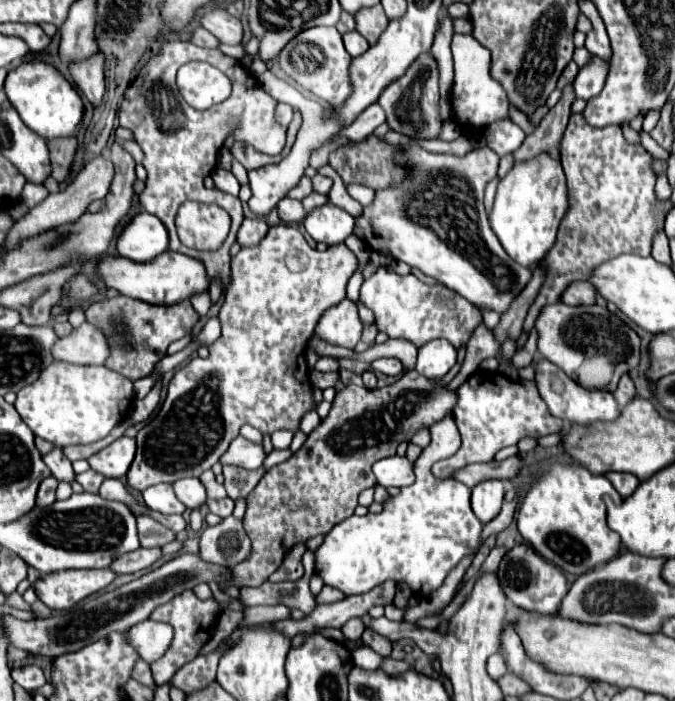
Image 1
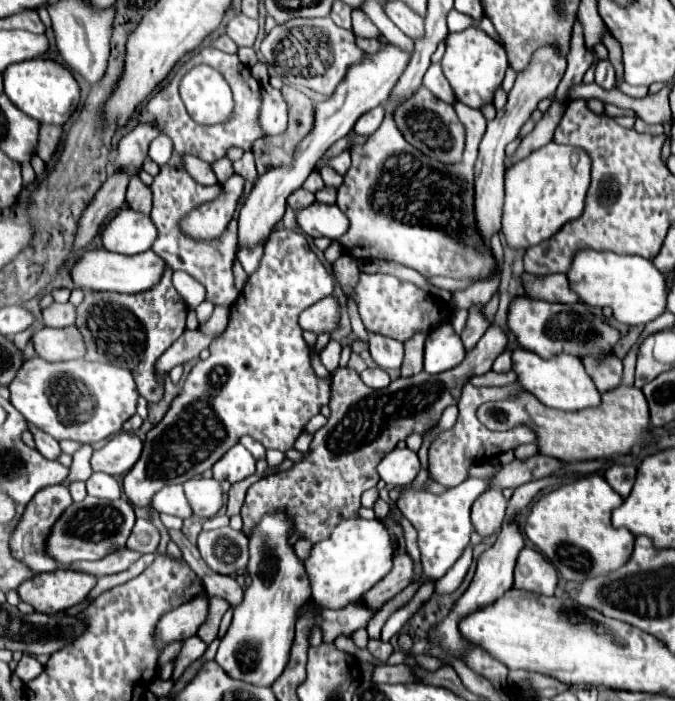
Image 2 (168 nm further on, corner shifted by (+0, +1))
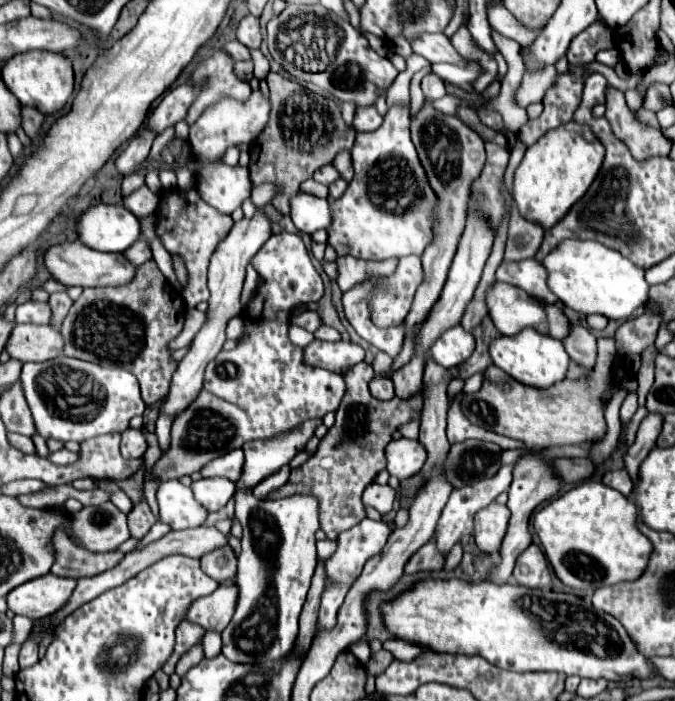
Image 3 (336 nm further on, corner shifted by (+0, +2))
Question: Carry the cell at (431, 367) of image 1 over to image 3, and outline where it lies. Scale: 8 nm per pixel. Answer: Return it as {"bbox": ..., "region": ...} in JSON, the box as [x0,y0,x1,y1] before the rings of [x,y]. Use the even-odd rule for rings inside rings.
{"bbox":[431,325,475,369],"region":[[[461,325],[445,331],[445,335],[441,335],[431,347],[433,359],[447,369],[457,367],[459,363],[469,359],[473,351],[475,351],[475,337]]]}

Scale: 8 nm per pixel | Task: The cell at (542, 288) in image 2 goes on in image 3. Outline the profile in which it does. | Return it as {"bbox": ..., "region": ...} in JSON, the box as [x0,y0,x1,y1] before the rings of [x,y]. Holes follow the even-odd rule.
{"bbox":[497,259,555,303],"region":[[[503,259],[501,265],[497,267],[497,279],[523,289],[527,295],[531,295],[543,303],[555,303],[555,295],[551,295],[547,283],[545,283],[547,271],[535,259],[523,259],[523,261],[505,261]]]}

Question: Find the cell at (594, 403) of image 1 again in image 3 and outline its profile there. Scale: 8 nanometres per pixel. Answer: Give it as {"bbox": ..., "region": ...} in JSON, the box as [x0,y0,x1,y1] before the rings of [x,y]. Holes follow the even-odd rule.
{"bbox":[489,329,569,387],"region":[[[523,329],[519,335],[501,335],[489,343],[489,355],[493,365],[501,367],[507,375],[515,377],[523,385],[531,387],[551,387],[551,383],[561,381],[569,367],[569,355],[559,339],[539,335],[533,329]]]}

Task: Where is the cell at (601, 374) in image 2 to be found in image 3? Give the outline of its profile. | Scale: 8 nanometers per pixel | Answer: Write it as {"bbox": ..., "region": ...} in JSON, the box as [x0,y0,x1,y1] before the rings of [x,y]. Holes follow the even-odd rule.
{"bbox":[563,325,597,367],"region":[[[571,325],[567,339],[563,339],[563,345],[569,353],[569,357],[585,367],[593,367],[595,365],[595,357],[597,357],[597,337],[581,327],[581,325]]]}

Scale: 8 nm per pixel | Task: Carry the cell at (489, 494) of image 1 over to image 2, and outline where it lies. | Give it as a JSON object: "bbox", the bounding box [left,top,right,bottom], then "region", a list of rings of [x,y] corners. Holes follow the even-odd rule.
{"bbox":[471,488,507,536],"region":[[[487,488],[475,502],[471,508],[471,522],[473,528],[481,534],[481,536],[489,536],[493,532],[497,532],[503,524],[505,518],[505,508],[507,508],[507,500],[501,494],[501,490],[497,488]]]}

